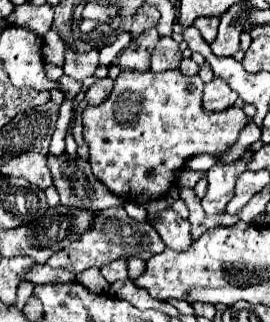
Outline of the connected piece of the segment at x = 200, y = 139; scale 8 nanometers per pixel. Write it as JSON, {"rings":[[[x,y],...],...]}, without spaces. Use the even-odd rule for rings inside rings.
{"rings":[[[180,70],[160,74],[120,72],[110,98],[104,100],[100,106],[86,106],[82,110],[84,142],[90,150],[90,166],[96,180],[108,186],[108,190],[122,200],[146,204],[150,200],[162,198],[176,184],[178,172],[192,156],[220,154],[228,150],[238,140],[240,130],[246,126],[246,114],[236,106],[230,106],[224,112],[206,114],[206,110],[202,108],[202,90],[204,82],[200,80],[200,76],[186,78]]]}

